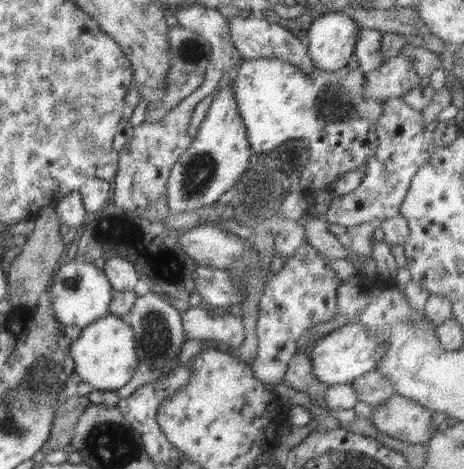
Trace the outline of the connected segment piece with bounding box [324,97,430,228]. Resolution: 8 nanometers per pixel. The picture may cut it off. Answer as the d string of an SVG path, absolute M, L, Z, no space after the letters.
M402 97L389 98L384 114L376 124L377 147L364 164L366 176L356 190L334 197L324 216L332 224L358 226L371 220L388 220L399 215L412 178L429 159L430 144L426 140L423 113L412 109Z

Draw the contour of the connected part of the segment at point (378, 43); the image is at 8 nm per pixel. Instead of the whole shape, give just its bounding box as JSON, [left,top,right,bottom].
[354,27,386,72]

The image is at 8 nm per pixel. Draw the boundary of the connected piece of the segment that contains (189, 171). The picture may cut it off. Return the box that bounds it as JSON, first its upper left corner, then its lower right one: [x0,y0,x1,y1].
[166,82,253,213]

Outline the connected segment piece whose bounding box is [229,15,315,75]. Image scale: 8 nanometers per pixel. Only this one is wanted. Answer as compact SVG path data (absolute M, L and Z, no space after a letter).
M236 15L229 19L229 31L232 43L244 59L281 59L294 67L298 67L304 75L315 70L312 59L308 55L308 42L302 42L302 39L298 39L287 28L279 24L268 22L266 19L257 19L253 16L243 18Z

